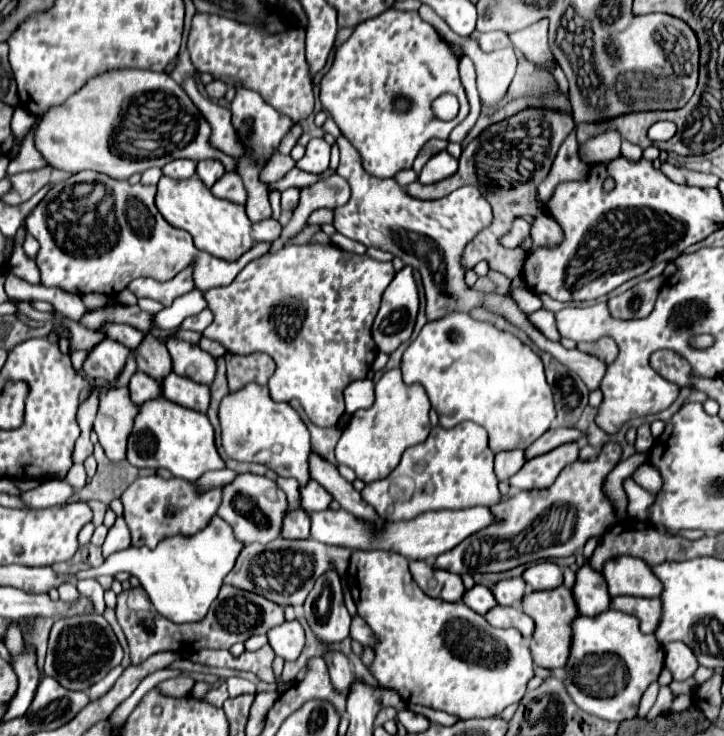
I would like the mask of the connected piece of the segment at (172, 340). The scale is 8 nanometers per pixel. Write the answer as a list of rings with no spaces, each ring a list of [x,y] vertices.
[[[168,337],[166,347],[172,357],[172,371],[202,385],[212,383],[216,373],[216,361],[210,357],[210,353],[178,337]]]

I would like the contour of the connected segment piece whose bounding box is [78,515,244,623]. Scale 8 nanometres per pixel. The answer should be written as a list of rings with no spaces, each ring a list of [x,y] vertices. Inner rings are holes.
[[[216,515],[200,533],[192,537],[166,537],[160,541],[160,545],[156,545],[156,549],[128,547],[124,551],[116,551],[106,557],[102,567],[80,571],[78,579],[98,575],[114,577],[116,573],[126,571],[140,579],[152,605],[162,617],[170,619],[172,623],[194,623],[206,617],[208,607],[218,597],[222,579],[232,571],[242,547],[244,545],[242,541],[236,541],[232,527]]]

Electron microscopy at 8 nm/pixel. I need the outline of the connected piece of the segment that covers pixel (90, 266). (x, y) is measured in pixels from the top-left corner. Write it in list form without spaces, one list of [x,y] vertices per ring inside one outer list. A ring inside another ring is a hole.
[[[82,171],[56,183],[26,217],[26,231],[40,243],[34,259],[40,269],[40,283],[78,295],[96,291],[116,297],[138,277],[168,281],[194,261],[196,287],[208,291],[230,285],[250,261],[266,255],[270,249],[270,243],[256,243],[234,263],[202,253],[192,245],[188,231],[164,221],[154,205],[154,195],[156,185],[130,185],[92,171]],[[130,207],[134,207],[132,219],[128,219]]]

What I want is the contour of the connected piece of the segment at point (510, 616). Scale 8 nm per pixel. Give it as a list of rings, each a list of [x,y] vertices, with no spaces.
[[[492,607],[486,615],[486,621],[494,627],[514,627],[522,633],[522,637],[530,639],[530,635],[534,633],[534,621],[520,611],[520,607]]]

